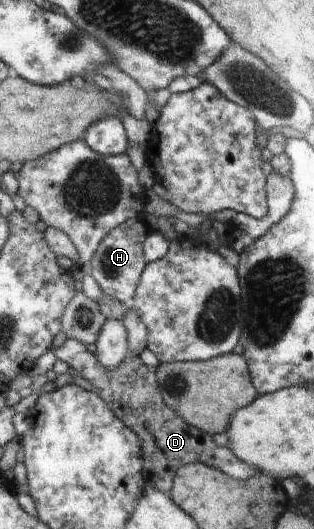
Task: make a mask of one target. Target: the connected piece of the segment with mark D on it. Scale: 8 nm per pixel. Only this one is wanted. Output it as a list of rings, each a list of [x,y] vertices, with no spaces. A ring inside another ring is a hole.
[[[68,337],[59,348],[50,351],[54,360],[64,361],[86,381],[90,381],[96,395],[143,441],[143,476],[148,486],[169,494],[178,468],[194,462],[219,469],[237,480],[245,480],[260,472],[257,468],[242,463],[230,448],[216,445],[209,433],[186,423],[172,411],[172,408],[164,403],[162,394],[160,395],[154,369],[146,366],[139,357],[127,355],[116,367],[107,368],[94,354],[88,352],[82,342]],[[133,397],[138,398],[138,405],[133,401]],[[147,406],[150,406],[149,410],[145,410]]]

